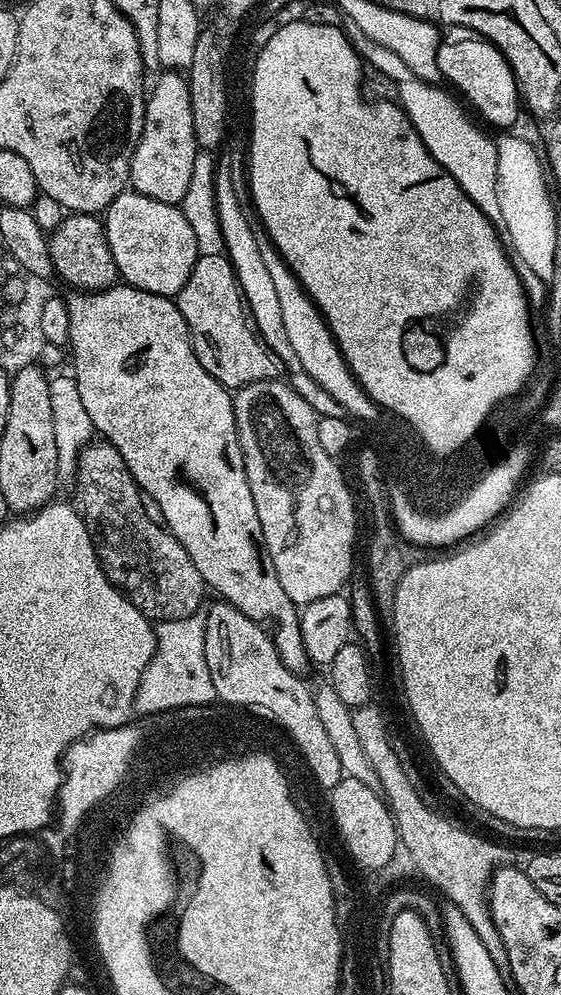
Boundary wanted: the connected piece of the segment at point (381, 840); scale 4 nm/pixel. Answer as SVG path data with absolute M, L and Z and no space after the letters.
M345 775L338 786L330 791L332 798L332 816L336 819L336 828L348 847L348 852L364 868L379 870L390 862L391 856L398 849L396 823L392 820L392 811L381 796L369 786L364 786L358 779Z

